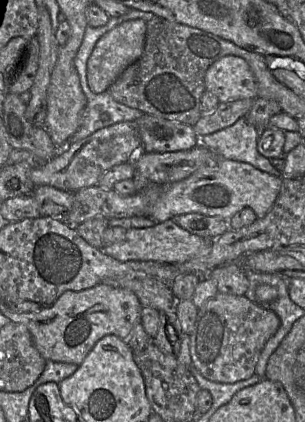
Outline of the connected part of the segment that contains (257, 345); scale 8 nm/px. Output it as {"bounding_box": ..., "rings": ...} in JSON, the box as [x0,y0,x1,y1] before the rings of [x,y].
{"bounding_box":[190,293,280,383],"rings":[[[217,293],[203,304],[197,313],[190,333],[190,355],[194,367],[208,380],[220,383],[235,383],[255,374],[255,367],[266,342],[277,332],[280,319],[266,305],[249,300],[245,295]]]}

